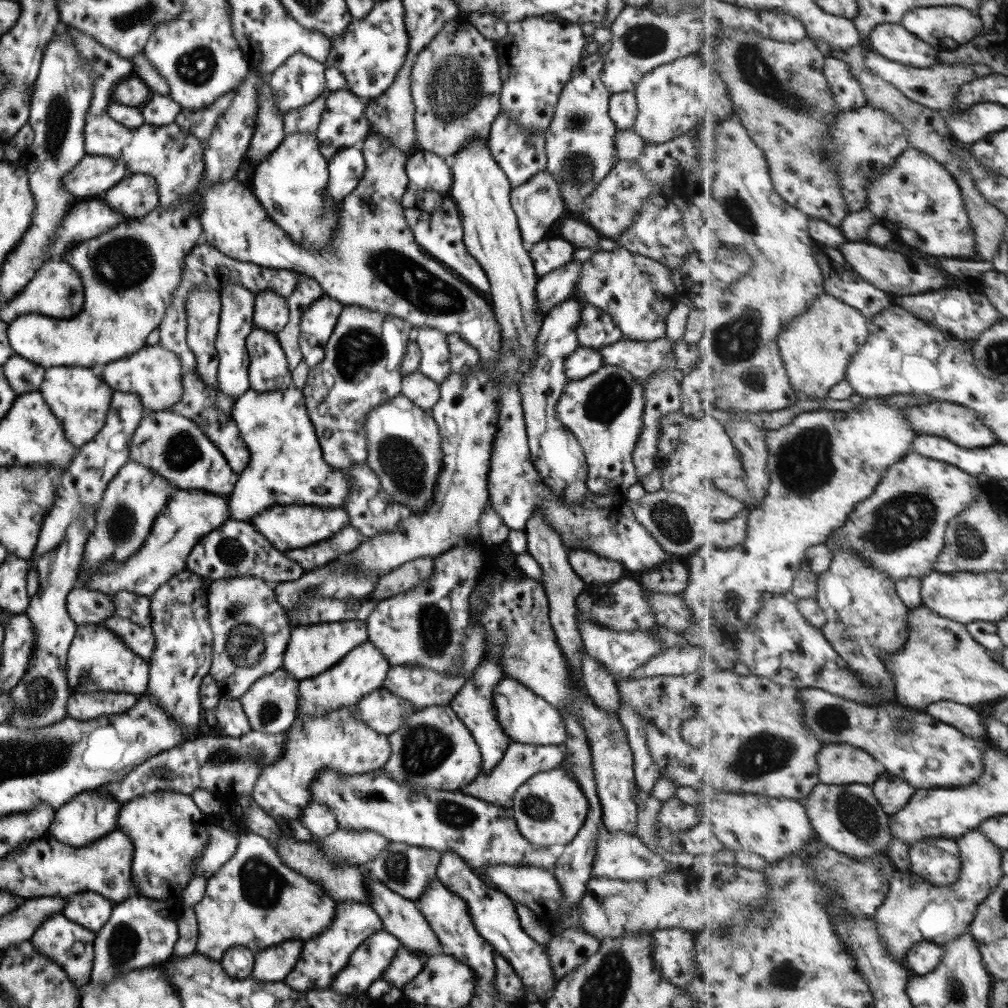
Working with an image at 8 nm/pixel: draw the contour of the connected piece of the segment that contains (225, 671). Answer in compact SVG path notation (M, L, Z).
M252 575L212 581L207 609L213 632L209 673L223 694L239 700L256 680L283 668L283 656L292 630L287 612L277 601L274 585Z

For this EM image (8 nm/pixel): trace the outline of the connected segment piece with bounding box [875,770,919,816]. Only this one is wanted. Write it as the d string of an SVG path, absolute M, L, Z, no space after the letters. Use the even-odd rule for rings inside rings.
M887 770L881 775L878 782L875 782L876 796L878 796L878 800L882 802L888 814L892 816L902 812L910 804L912 797L918 790L906 778Z

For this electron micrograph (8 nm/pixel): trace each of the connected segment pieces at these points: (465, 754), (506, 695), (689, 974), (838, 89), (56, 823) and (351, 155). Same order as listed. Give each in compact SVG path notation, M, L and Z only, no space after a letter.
M450 706L420 708L387 737L391 755L380 770L396 782L408 783L413 788L460 791L460 788L476 780L480 770L483 770L475 738Z
M510 677L502 678L493 691L496 719L511 742L527 745L558 745L566 740L564 719L553 704L536 695L527 686Z
M656 930L652 932L655 966L663 978L676 986L692 982L694 972L694 934L684 930Z
M828 57L826 62L827 78L831 80L834 97L841 112L852 111L868 106L868 97L863 84L851 70L850 63L844 59Z
M96 789L81 792L55 811L55 817L48 833L62 843L73 847L82 847L117 828L121 805L121 802L114 797L104 797Z
M358 147L344 148L328 160L329 179L324 196L332 202L352 193L364 175L364 156Z

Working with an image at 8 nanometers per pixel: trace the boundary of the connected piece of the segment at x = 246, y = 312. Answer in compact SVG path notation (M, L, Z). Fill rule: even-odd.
M238 283L226 285L220 290L221 312L218 334L215 340L219 360L217 372L218 391L220 393L224 392L230 398L238 399L250 388L250 358L246 348L246 339L255 327L253 321L255 295L250 289Z

